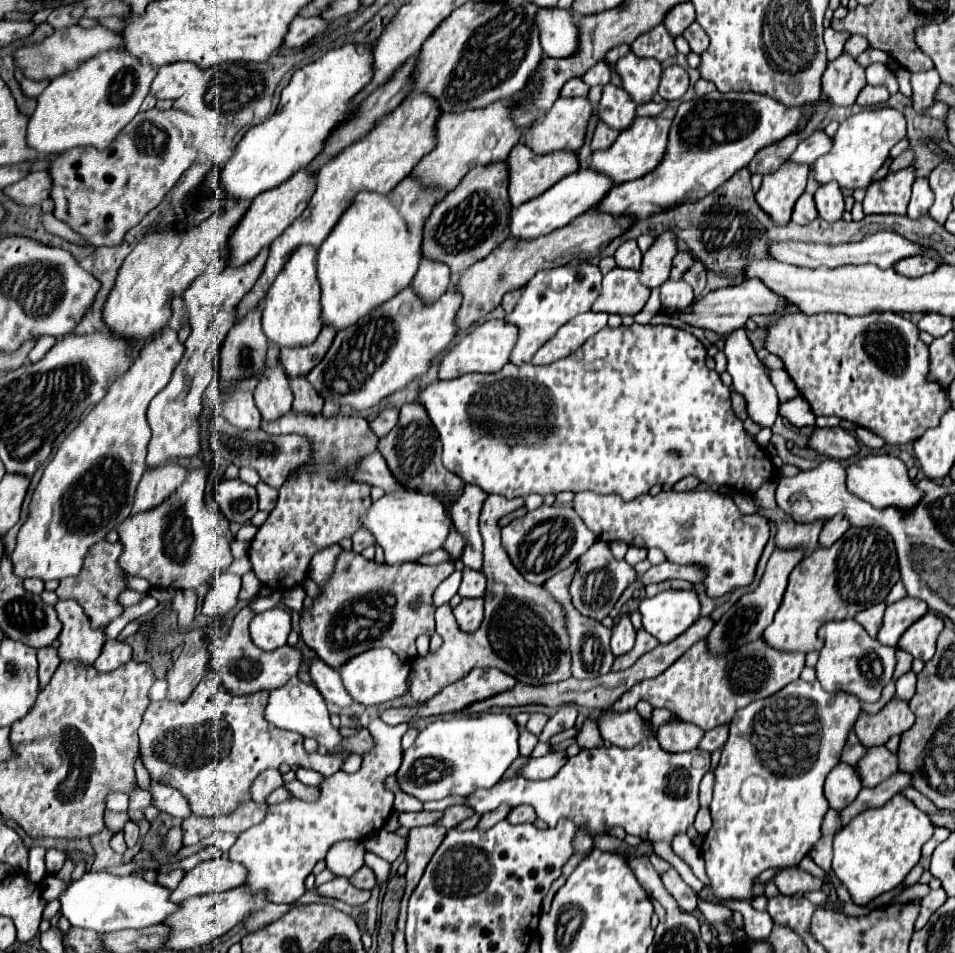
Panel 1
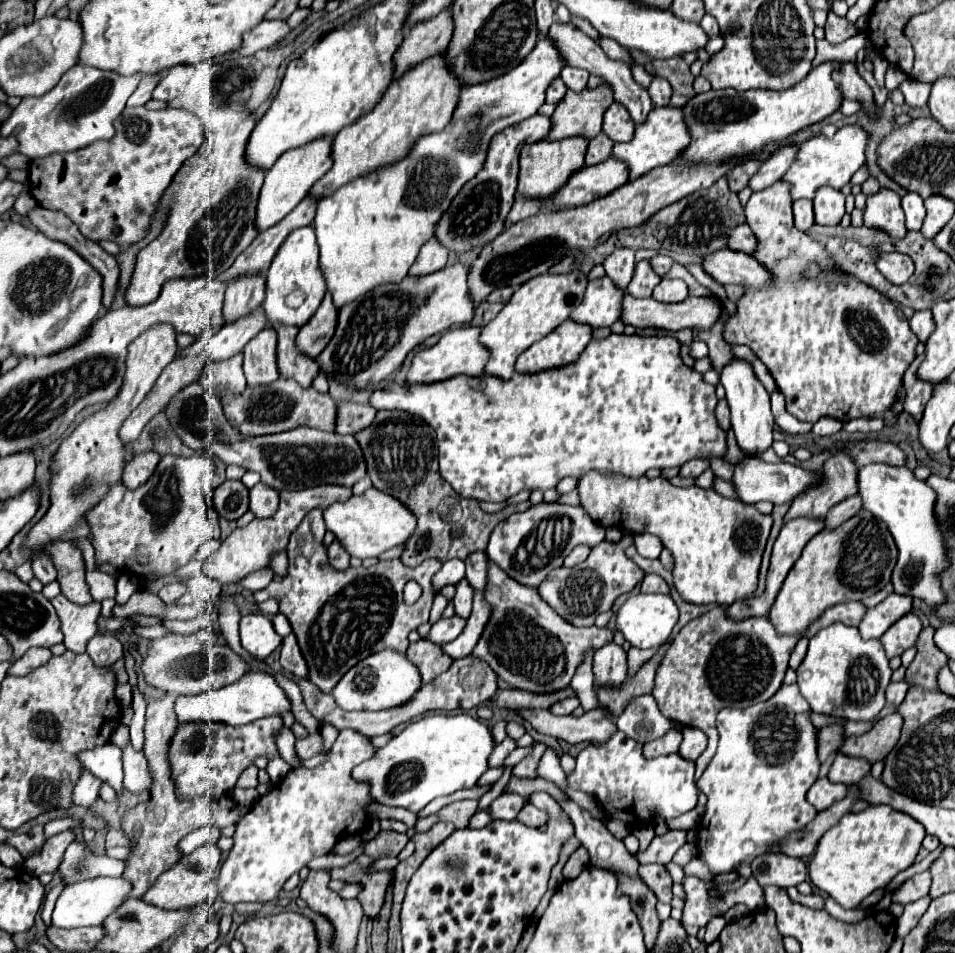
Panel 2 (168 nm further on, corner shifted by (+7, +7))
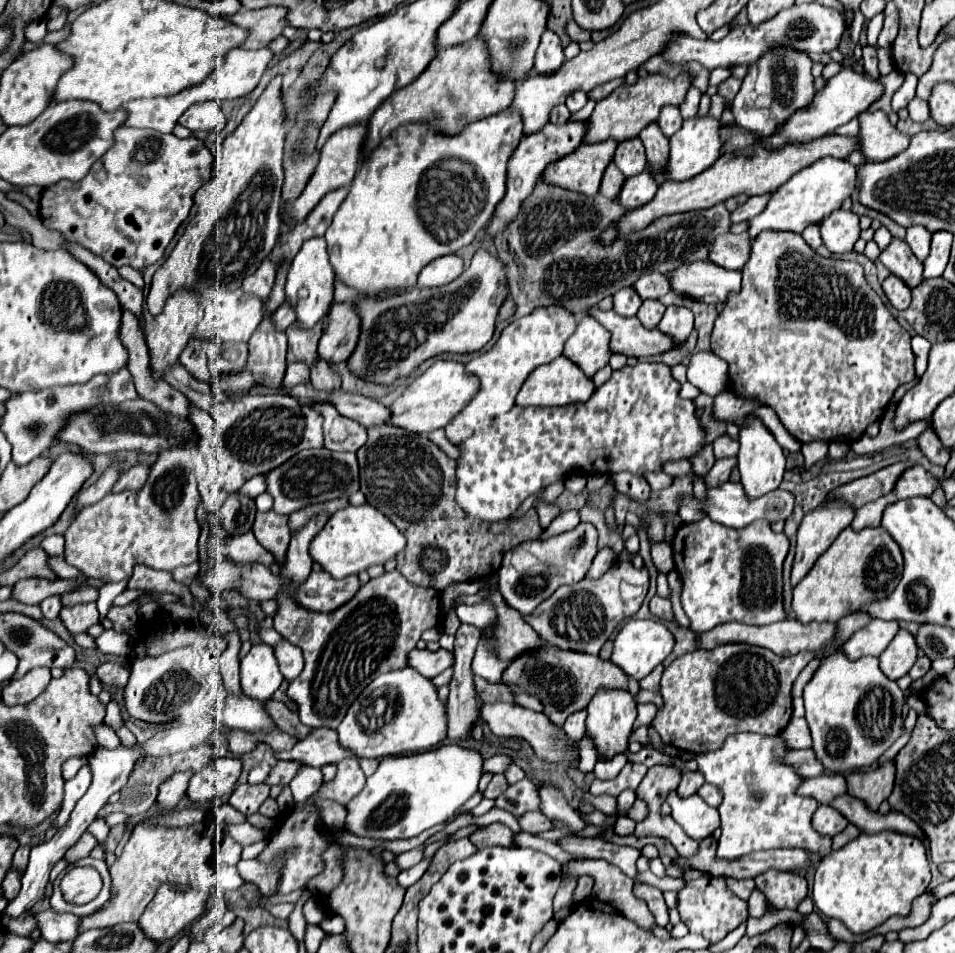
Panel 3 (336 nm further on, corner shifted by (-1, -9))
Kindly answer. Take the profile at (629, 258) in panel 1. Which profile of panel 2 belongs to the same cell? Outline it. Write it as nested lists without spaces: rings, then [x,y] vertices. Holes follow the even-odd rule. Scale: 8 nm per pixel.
[[[617,248],[603,262],[603,268],[605,268],[607,276],[613,280],[613,284],[617,288],[625,290],[633,278],[633,272],[635,272],[635,252],[631,252],[629,248]]]

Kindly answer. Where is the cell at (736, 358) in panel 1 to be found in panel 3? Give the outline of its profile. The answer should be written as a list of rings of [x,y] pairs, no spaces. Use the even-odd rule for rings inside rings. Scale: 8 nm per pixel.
[[[747,414],[743,418],[743,426],[739,430],[739,472],[741,472],[741,484],[747,492],[749,498],[759,498],[771,490],[775,490],[781,480],[783,480],[783,472],[785,472],[785,454],[783,448],[777,444],[775,436],[771,436],[771,432],[767,432],[767,428],[763,428],[763,422],[759,422],[757,416]]]

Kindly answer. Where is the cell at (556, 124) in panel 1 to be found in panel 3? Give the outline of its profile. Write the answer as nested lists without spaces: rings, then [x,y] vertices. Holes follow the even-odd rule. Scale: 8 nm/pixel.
[[[649,74],[647,78],[639,78],[635,84],[623,84],[619,86],[611,96],[603,98],[601,102],[597,102],[593,114],[589,120],[585,120],[587,124],[587,134],[583,138],[583,142],[591,144],[591,142],[603,142],[603,140],[627,140],[627,138],[635,138],[639,136],[639,132],[655,122],[659,118],[659,110],[665,104],[673,104],[679,106],[685,98],[687,88],[691,86],[689,76],[679,76],[675,80],[669,80],[661,74]]]

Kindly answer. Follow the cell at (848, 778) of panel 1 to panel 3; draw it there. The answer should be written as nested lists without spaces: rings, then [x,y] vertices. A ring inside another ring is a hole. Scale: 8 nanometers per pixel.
[[[821,804],[813,814],[813,828],[819,834],[835,836],[845,826],[847,826],[847,820],[843,820],[843,816],[839,816],[839,812],[835,812],[835,808],[831,808],[829,804]]]

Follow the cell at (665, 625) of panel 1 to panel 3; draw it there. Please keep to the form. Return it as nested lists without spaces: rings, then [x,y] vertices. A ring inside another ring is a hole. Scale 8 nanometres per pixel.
[[[629,620],[617,634],[615,646],[613,646],[613,656],[611,660],[625,670],[625,674],[633,676],[635,680],[641,680],[647,676],[657,664],[661,664],[673,650],[675,646],[675,636],[667,630],[663,622],[655,620]]]

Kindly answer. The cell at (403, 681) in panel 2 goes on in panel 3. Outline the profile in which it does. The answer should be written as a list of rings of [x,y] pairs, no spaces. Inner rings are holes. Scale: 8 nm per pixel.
[[[407,666],[385,672],[363,688],[361,696],[357,696],[347,710],[337,732],[339,742],[345,748],[353,748],[359,758],[415,754],[435,748],[447,736],[447,710],[437,698],[433,682]]]

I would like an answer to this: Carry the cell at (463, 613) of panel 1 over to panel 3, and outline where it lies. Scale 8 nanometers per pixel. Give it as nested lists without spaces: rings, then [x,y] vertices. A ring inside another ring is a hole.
[[[415,648],[409,652],[409,666],[417,668],[417,672],[423,674],[425,678],[435,678],[437,674],[453,666],[453,660],[455,660],[455,654],[445,648],[439,648],[437,652],[431,652],[427,648],[423,650]]]

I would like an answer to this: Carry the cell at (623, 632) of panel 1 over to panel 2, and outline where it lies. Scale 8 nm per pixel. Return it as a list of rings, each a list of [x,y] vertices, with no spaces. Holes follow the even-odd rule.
[[[615,642],[607,644],[593,656],[593,676],[599,688],[619,688],[627,678],[627,656]]]

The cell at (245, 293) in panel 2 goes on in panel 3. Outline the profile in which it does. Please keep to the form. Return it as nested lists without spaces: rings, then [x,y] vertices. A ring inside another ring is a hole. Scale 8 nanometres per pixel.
[[[265,258],[263,264],[257,268],[255,274],[247,276],[247,280],[243,280],[241,290],[253,296],[259,296],[259,300],[267,300],[267,296],[271,294],[271,288],[275,286],[275,276],[277,276],[277,268]]]

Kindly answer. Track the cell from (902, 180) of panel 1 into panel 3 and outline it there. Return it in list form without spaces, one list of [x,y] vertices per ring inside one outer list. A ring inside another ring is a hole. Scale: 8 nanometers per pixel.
[[[893,236],[891,244],[879,254],[879,260],[889,268],[891,274],[905,280],[909,288],[917,286],[923,278],[923,266],[915,258],[911,248],[907,248],[907,242],[903,238]]]

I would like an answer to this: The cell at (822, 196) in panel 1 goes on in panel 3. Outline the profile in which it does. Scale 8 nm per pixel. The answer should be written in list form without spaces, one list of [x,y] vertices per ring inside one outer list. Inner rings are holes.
[[[835,210],[831,216],[827,216],[821,224],[821,238],[823,244],[833,252],[833,254],[843,254],[851,252],[855,240],[859,238],[859,216],[851,210]]]

